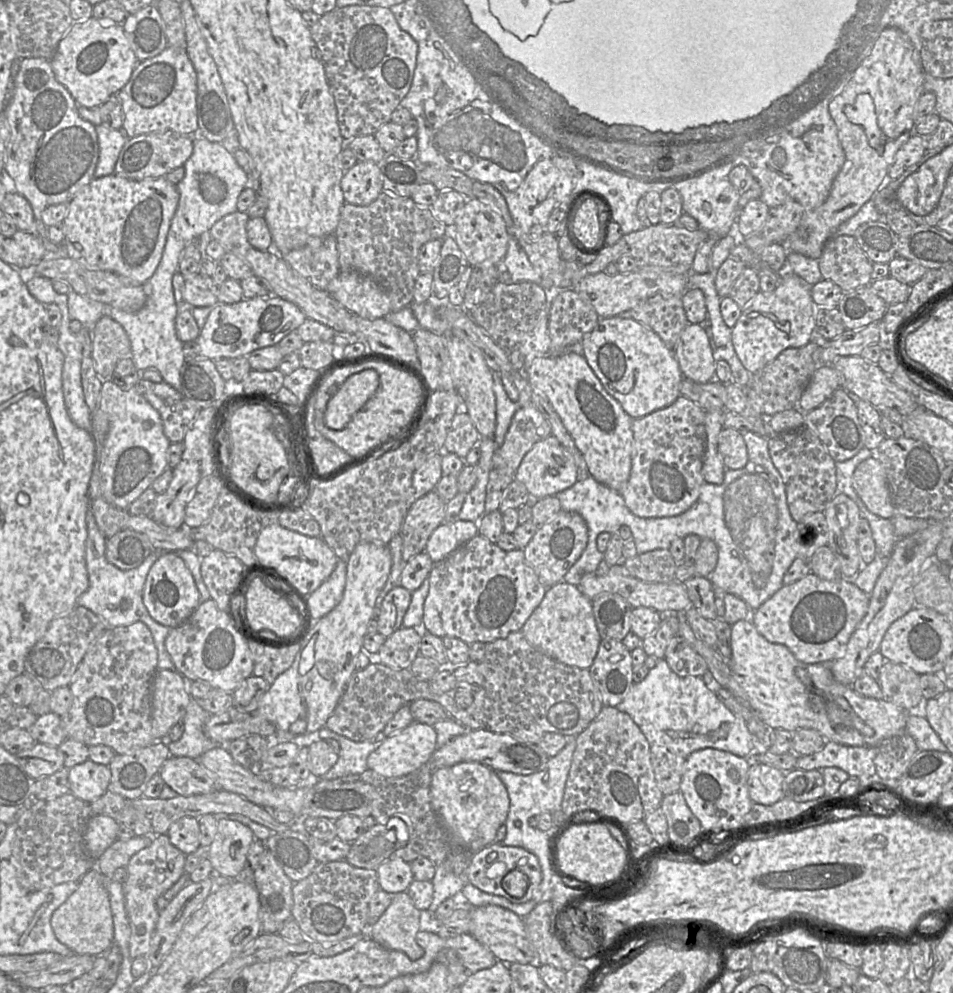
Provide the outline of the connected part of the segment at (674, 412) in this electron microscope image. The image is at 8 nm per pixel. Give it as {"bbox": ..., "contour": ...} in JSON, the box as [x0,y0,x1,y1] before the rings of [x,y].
{"bbox":[619,396,707,518],"contour":[[[679,396],[670,406],[632,420],[634,440],[631,472],[626,485],[619,493],[634,515],[642,518],[677,516],[687,511],[697,501],[701,486],[705,483],[702,466],[707,443],[706,413],[692,400]]]}

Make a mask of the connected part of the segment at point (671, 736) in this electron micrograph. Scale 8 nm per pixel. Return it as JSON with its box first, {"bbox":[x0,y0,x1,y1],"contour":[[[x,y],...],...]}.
{"bbox":[616,659,758,761],"contour":[[[664,659],[658,660],[657,665],[649,670],[644,680],[634,683],[626,697],[616,707],[632,718],[650,745],[665,747],[683,758],[687,758],[695,751],[713,748],[751,761],[754,752],[758,750],[758,745],[744,720],[731,712],[718,699],[708,679],[694,676],[680,677],[670,669]]]}

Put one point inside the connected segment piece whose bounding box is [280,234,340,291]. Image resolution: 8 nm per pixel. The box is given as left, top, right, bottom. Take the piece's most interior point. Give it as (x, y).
(317, 261)

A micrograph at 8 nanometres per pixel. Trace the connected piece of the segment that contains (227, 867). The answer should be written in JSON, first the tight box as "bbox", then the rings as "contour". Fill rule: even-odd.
{"bbox":[208,817,254,878],"contour":[[[219,817],[217,832],[208,849],[213,871],[235,878],[247,864],[247,854],[254,841],[252,830],[239,821]]]}

